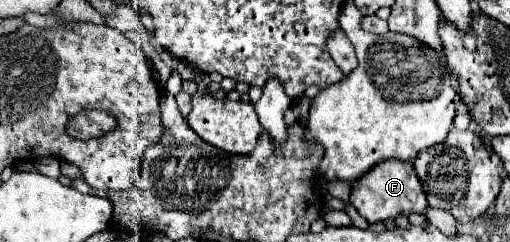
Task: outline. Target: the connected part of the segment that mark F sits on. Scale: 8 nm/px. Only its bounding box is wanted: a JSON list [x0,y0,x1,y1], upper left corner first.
[350,162,428,224]

